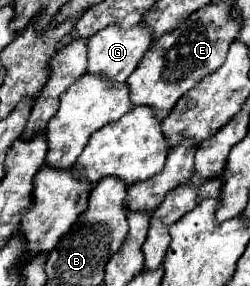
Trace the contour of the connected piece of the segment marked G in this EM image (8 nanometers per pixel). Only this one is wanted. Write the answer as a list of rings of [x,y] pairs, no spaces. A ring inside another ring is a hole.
[[[137,23],[131,29],[123,29],[119,25],[109,25],[89,37],[89,73],[103,73],[107,79],[125,83],[127,77],[135,71],[137,63],[143,59],[147,49],[151,47],[151,27],[145,23]]]

